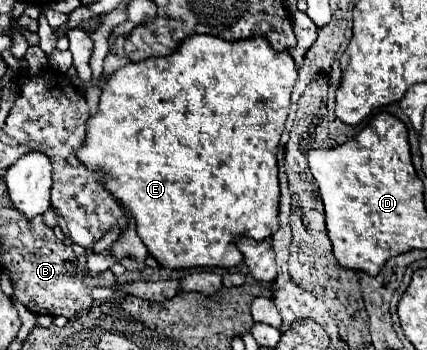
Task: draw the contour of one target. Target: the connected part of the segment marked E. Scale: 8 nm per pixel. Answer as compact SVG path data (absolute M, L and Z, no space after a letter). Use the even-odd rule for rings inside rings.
M190 36L190 40L182 42L182 48L170 56L148 58L142 62L130 62L116 70L102 88L98 112L86 122L86 138L84 146L76 150L76 158L94 172L104 172L104 188L120 202L124 210L134 216L136 232L148 248L148 254L158 260L160 266L170 270L180 268L234 268L242 264L242 252L236 248L236 238L246 236L254 240L270 238L278 228L278 206L280 206L280 184L278 184L278 142L284 130L284 122L288 118L290 94L298 76L298 68L288 52L274 52L266 40L240 40L238 44L230 44L218 40L214 36Z

